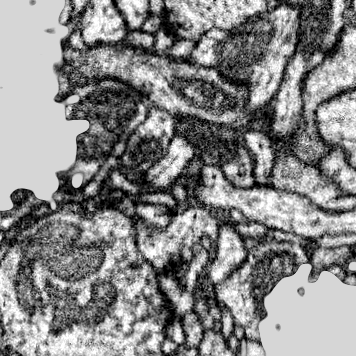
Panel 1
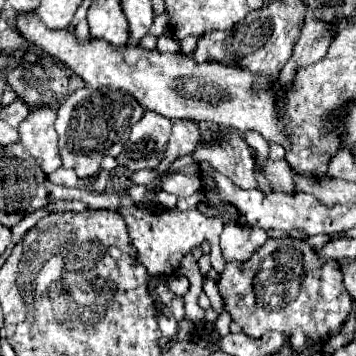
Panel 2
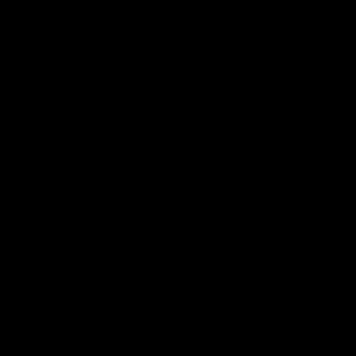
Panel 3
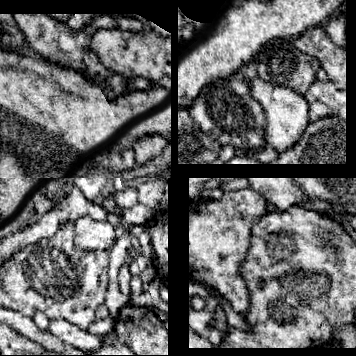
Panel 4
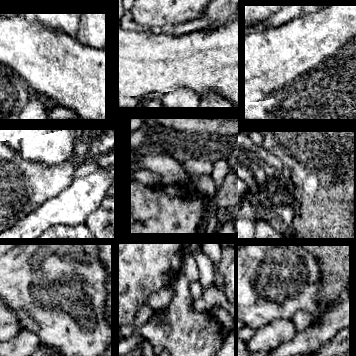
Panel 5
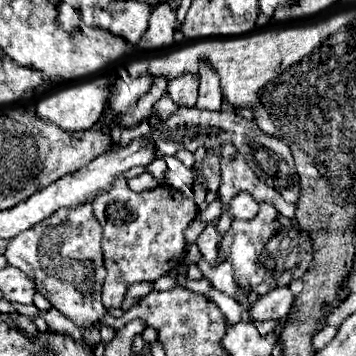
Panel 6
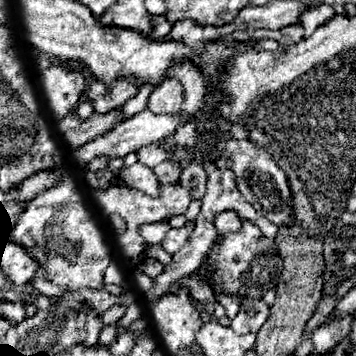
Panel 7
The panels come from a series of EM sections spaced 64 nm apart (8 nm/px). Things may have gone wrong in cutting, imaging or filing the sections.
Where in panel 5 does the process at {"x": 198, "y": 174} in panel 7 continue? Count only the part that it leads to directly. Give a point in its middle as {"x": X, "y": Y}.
{"x": 231, "y": 193}

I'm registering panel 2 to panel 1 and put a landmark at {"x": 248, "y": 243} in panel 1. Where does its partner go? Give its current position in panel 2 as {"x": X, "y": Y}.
{"x": 249, "y": 245}

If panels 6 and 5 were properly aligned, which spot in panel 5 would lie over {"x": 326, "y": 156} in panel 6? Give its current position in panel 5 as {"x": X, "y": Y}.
{"x": 326, "y": 172}

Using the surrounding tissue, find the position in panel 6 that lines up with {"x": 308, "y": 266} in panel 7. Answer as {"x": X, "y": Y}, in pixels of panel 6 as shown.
{"x": 334, "y": 246}

